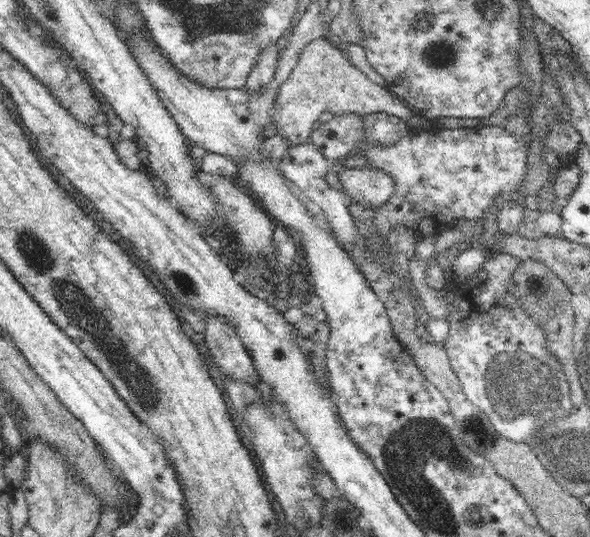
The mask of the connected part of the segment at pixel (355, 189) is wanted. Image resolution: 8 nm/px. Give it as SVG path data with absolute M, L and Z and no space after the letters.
M347 170L345 176L341 176L343 186L347 186L349 204L355 208L359 206L383 206L389 202L395 190L395 180L385 170Z

